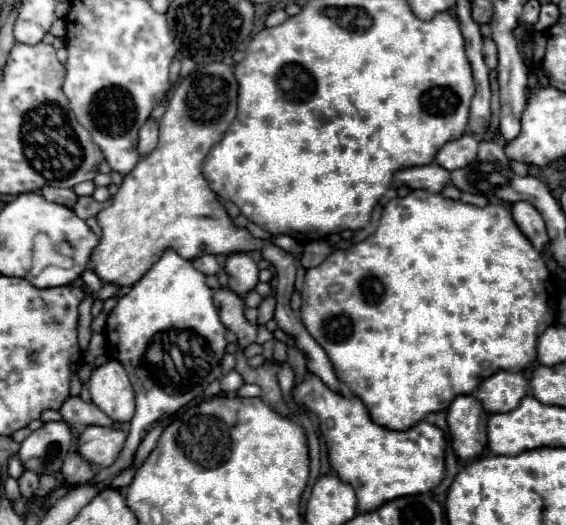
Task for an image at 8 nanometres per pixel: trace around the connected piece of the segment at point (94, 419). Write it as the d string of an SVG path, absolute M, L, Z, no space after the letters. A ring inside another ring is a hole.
M70 397L60 407L62 419L74 427L74 425L100 425L100 427L112 427L112 419L104 415L94 403L84 403L80 397Z

